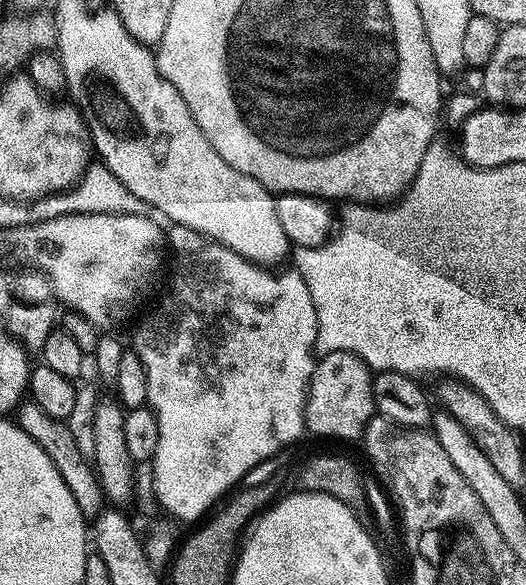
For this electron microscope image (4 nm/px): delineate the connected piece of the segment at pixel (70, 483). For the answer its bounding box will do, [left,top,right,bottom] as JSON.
[18,401,106,520]

